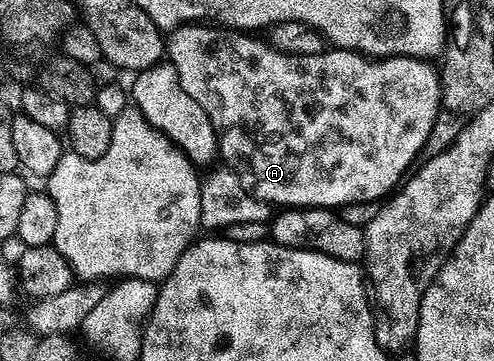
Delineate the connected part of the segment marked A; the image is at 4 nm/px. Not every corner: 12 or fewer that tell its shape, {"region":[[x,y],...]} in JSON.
{"region":[[178,25],[167,61],[273,207],[380,202],[441,109],[419,57]]}

